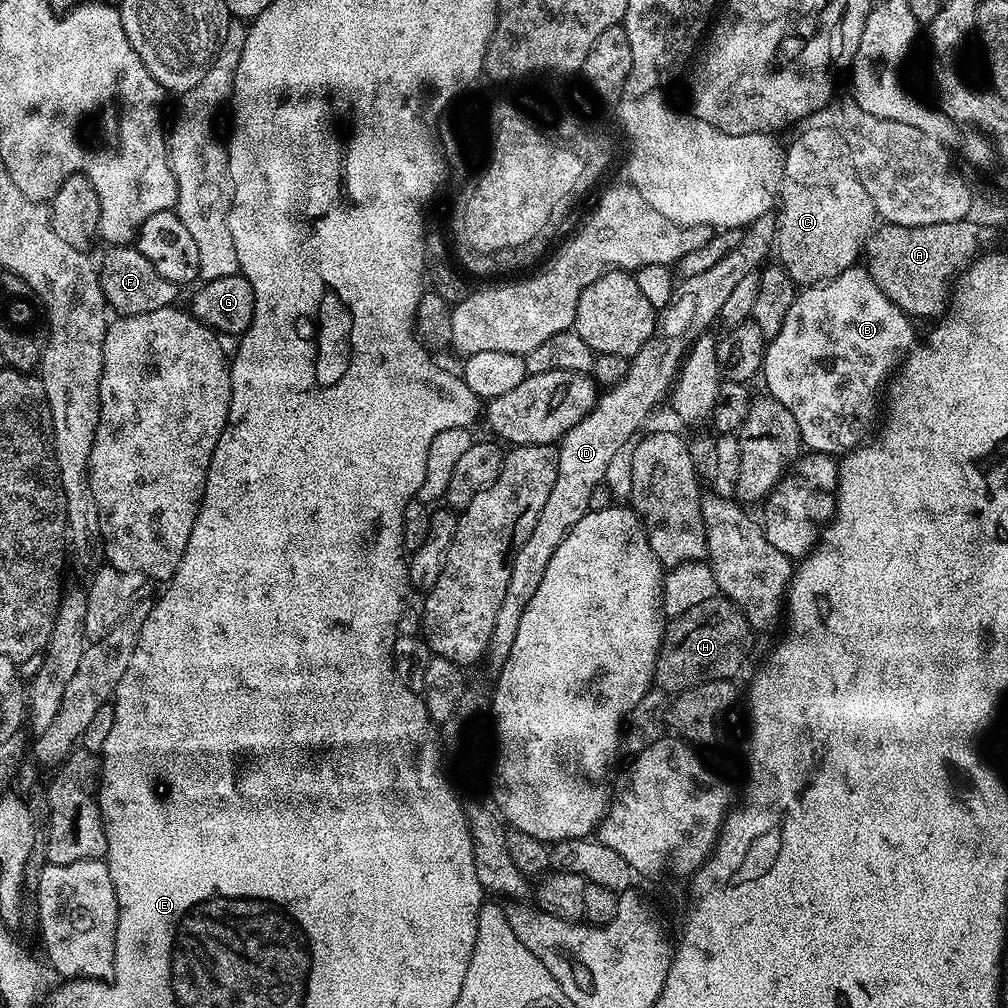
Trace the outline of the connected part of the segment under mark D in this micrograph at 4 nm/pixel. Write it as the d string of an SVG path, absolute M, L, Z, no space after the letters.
M772 214L758 218L753 224L749 224L747 228L743 229L738 246L734 246L724 258L719 259L714 266L711 266L710 270L705 270L702 274L697 274L694 277L683 278L675 285L672 301L665 308L657 311L654 330L650 334L650 338L646 338L646 342L642 342L642 350L638 350L638 354L634 354L628 360L626 374L619 383L603 391L590 413L565 433L559 441L557 474L553 489L550 490L550 495L540 511L540 516L538 516L532 533L512 556L509 585L506 586L505 597L502 598L491 640L488 643L488 660L489 662L491 660L496 665L496 668L503 667L510 656L510 650L514 648L518 625L525 613L526 606L530 604L535 591L542 584L542 577L546 574L546 567L549 565L550 558L553 557L554 550L561 544L565 534L589 512L592 493L604 482L603 478L607 474L616 454L623 448L630 436L635 437L637 435L637 433L635 434L636 428L643 426L644 419L652 412L652 407L663 396L665 399L672 387L672 381L676 379L676 373L680 370L680 364L688 353L688 349L692 347L692 343L698 337L705 335L711 329L708 327L712 323L717 323L720 320L722 305L726 303L728 296L738 286L738 281L741 278L747 278L750 274L759 273L760 269L764 267L766 261L771 257L768 255L773 255L777 221L777 217Z

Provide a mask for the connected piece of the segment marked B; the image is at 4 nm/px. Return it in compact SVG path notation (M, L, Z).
M853 266L823 284L805 287L790 306L782 330L764 349L762 381L767 395L772 396L798 422L800 438L805 449L825 454L847 454L869 439L872 419L882 408L882 392L886 382L903 364L905 356L917 343L913 317L890 300L875 285L867 267Z

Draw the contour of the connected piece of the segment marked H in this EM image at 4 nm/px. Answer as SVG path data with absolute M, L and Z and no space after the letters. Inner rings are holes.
M718 594L710 602L694 606L685 616L675 617L665 627L668 644L660 643L664 660L656 660L655 683L671 694L679 694L711 680L732 680L743 670L752 652L752 635L753 626L740 607Z

